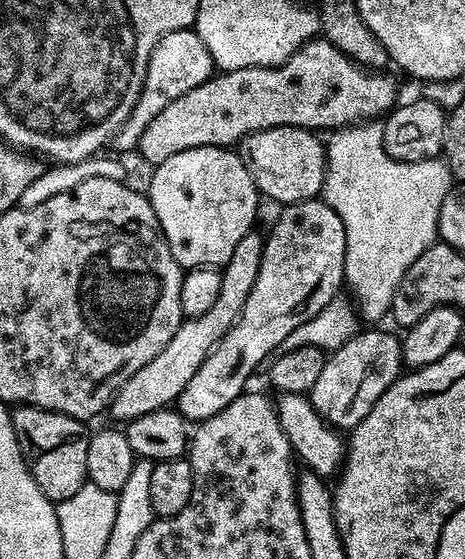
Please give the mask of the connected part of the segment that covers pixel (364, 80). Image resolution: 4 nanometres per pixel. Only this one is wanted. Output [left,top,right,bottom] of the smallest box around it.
[137,35,398,167]

